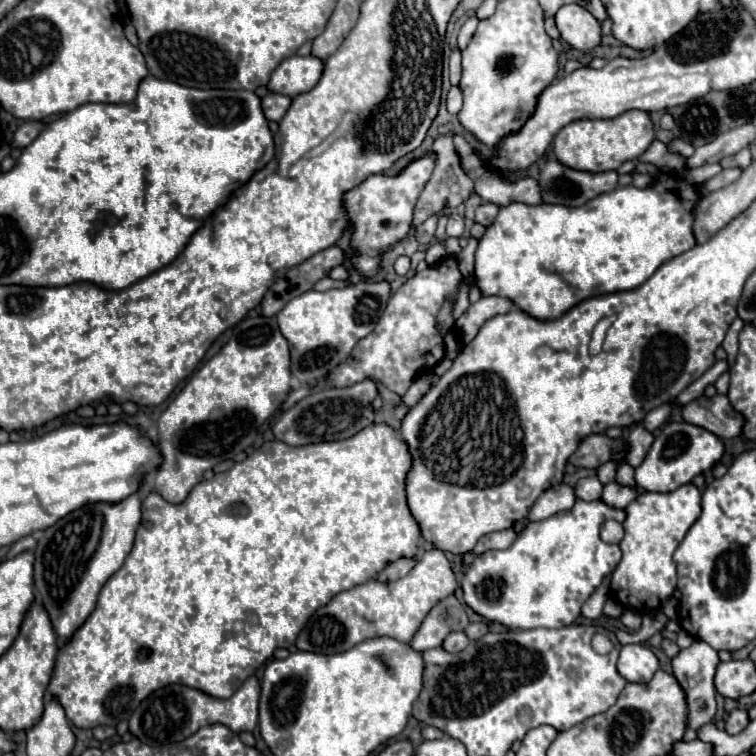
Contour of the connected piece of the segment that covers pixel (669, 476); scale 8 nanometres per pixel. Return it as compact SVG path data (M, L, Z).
M668 422L654 440L648 456L636 468L636 486L646 492L670 492L692 482L694 476L710 470L724 454L724 442L708 430L688 422Z

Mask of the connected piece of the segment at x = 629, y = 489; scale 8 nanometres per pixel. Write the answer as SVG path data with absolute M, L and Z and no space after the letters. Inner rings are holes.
M616 480L608 482L602 492L602 500L614 508L626 508L636 496L638 496L638 490L634 486L622 486Z

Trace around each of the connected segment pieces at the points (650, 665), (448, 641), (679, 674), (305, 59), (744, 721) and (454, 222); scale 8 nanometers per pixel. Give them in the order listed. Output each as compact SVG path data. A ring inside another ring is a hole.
M626 644L620 650L618 672L628 682L650 682L654 672L658 670L656 654L644 644Z
M450 632L446 638L444 638L444 642L442 642L442 648L446 650L446 652L462 652L466 646L468 646L468 638L466 638L466 634L464 632Z
M696 640L690 648L684 648L680 650L680 654L672 660L672 668L674 668L674 676L678 678L680 686L684 688L686 692L686 698L688 698L688 728L686 728L686 740L692 740L696 738L696 730L708 722L714 720L714 714L716 714L716 690L714 690L714 674L716 674L716 668L720 664L720 658L718 658L718 652L708 646L706 642L702 640Z
M290 56L286 58L278 70L274 70L272 80L268 84L270 92L280 92L286 96L298 96L306 90L312 90L322 76L324 62L320 58L310 56Z
M736 708L736 710L732 710L730 714L728 714L728 720L726 720L726 732L728 734L740 734L746 726L748 726L748 714L746 714L746 710L742 710L742 708Z
M456 212L448 214L448 224L446 224L446 236L448 238L460 238L464 234L464 218L458 216Z

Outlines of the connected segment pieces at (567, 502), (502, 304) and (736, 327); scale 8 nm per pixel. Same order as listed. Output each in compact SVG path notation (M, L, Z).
M558 484L548 488L546 492L540 494L540 498L534 502L534 506L528 510L528 520L544 520L554 516L556 512L570 510L574 506L576 494L574 488L568 484Z
M482 296L478 302L470 304L470 308L458 318L458 322L454 324L454 330L462 332L462 344L468 344L474 340L474 336L478 334L478 330L482 328L482 324L498 314L506 314L510 312L514 306L514 302L510 298L502 298L502 296Z
M736 318L736 320L730 324L728 334L726 334L724 342L722 342L722 348L728 352L728 362L730 362L730 364L734 362L734 358L736 358L736 354L738 354L738 334L740 334L742 328L744 328L744 320L742 320L742 318Z

